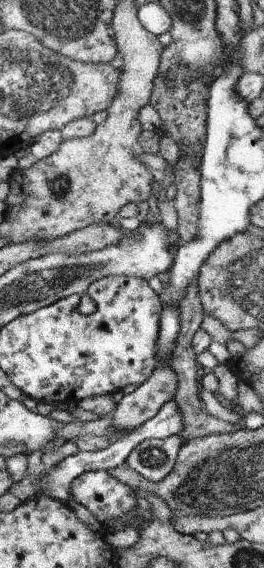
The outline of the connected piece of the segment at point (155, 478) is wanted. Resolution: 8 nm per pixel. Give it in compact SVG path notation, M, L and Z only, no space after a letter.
M177 434L164 439L140 441L125 459L125 465L142 475L146 481L158 483L175 465L175 459L182 445Z

